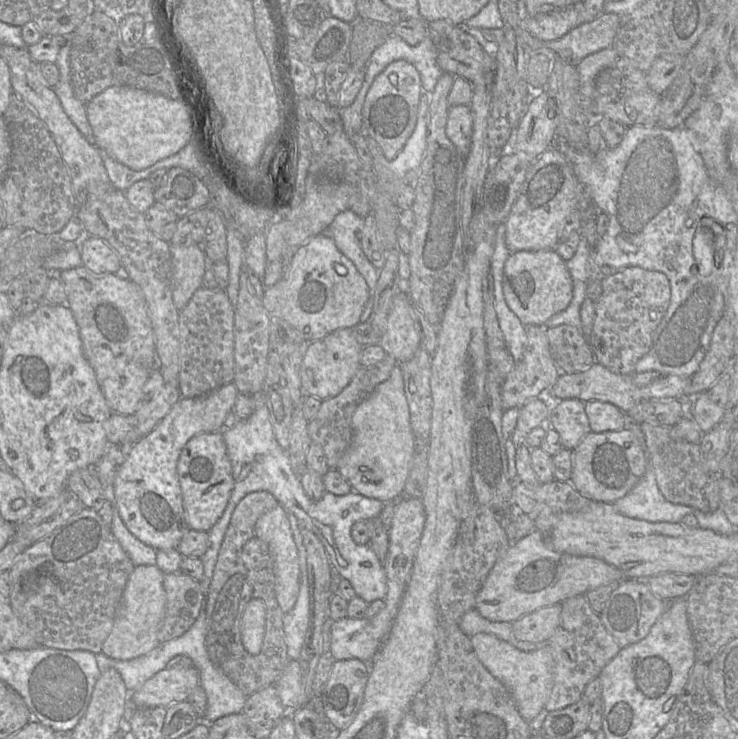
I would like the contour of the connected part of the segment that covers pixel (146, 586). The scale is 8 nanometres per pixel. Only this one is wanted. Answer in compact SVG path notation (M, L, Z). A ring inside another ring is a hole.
M156 565L135 566L120 599L112 630L102 645L103 654L116 660L130 660L159 645L158 632L166 610L163 576Z

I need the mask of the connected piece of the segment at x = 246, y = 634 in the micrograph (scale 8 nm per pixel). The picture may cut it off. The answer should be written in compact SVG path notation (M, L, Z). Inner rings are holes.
M251 599L241 620L241 638L245 649L252 655L260 653L266 626L266 606L262 599Z

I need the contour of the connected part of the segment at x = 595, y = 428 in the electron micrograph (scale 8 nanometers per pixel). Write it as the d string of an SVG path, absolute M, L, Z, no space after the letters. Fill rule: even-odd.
M597 400L585 402L591 432L612 432L626 428L629 424L627 413L617 406Z

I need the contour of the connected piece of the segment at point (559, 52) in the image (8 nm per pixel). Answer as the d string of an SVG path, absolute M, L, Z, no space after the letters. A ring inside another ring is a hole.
M602 13L573 28L562 38L546 42L544 47L566 61L578 63L590 54L612 47L620 19L621 16L615 13Z

